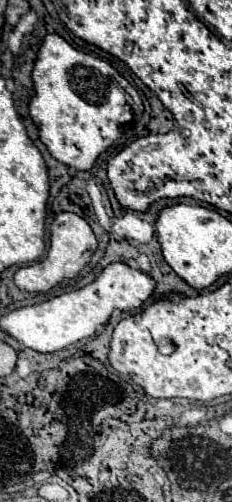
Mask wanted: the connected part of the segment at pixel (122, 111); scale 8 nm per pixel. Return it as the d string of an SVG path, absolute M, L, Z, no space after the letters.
M48 33L42 39L32 69L32 81L34 81L34 95L30 99L28 113L38 127L40 141L48 147L54 159L78 171L88 171L98 159L98 155L122 135L124 125L144 111L138 91L108 61L74 49L58 33Z

